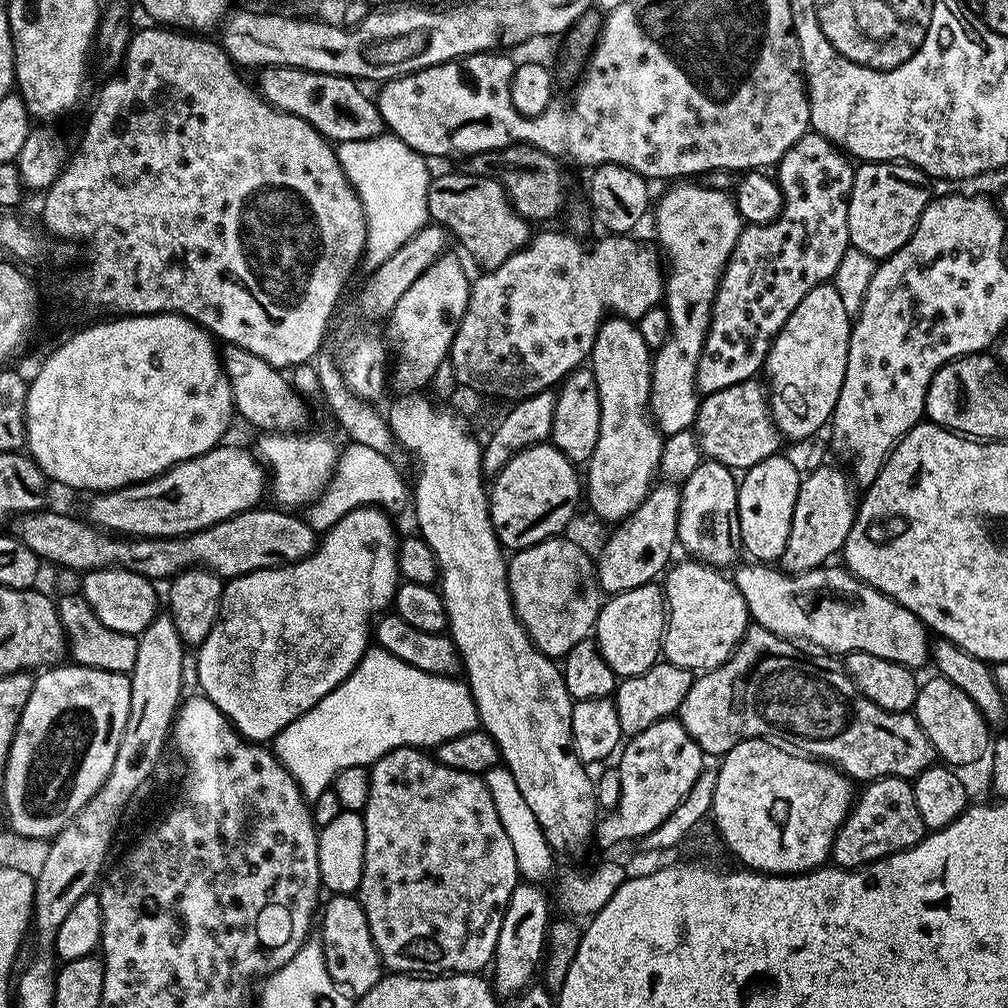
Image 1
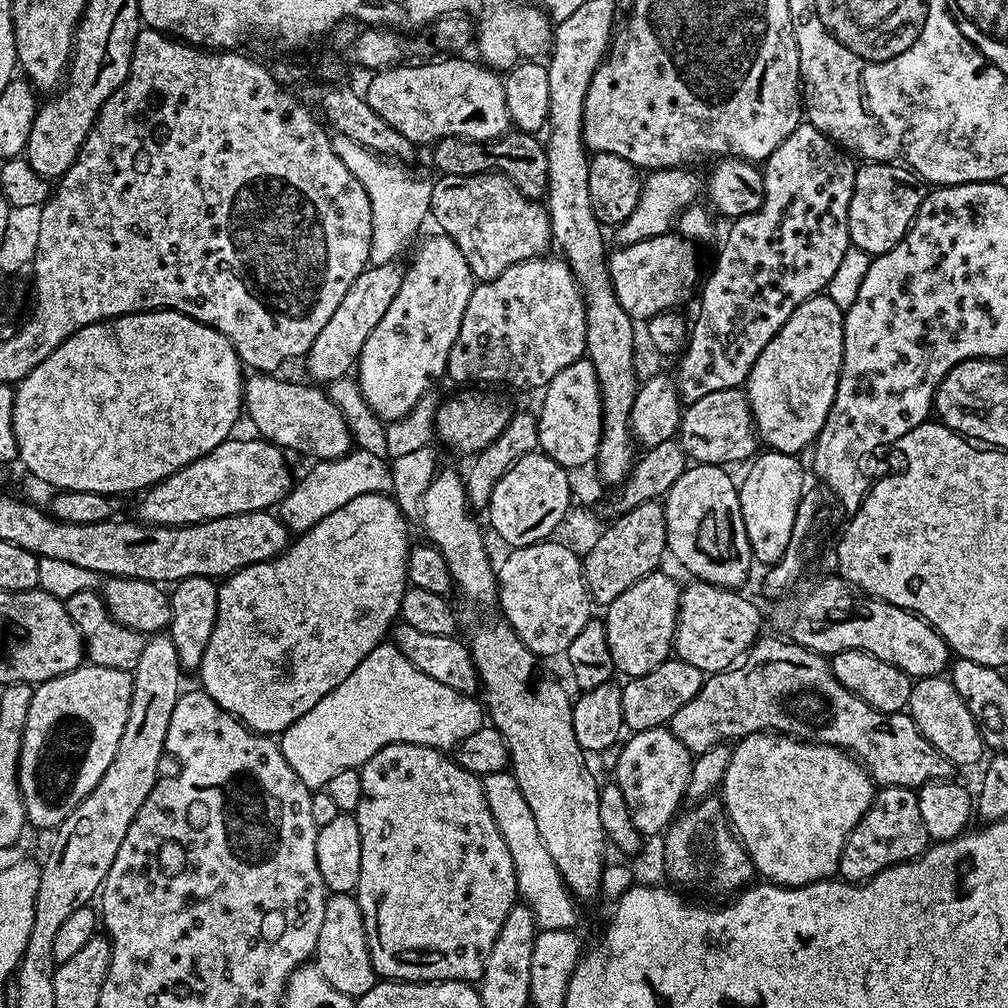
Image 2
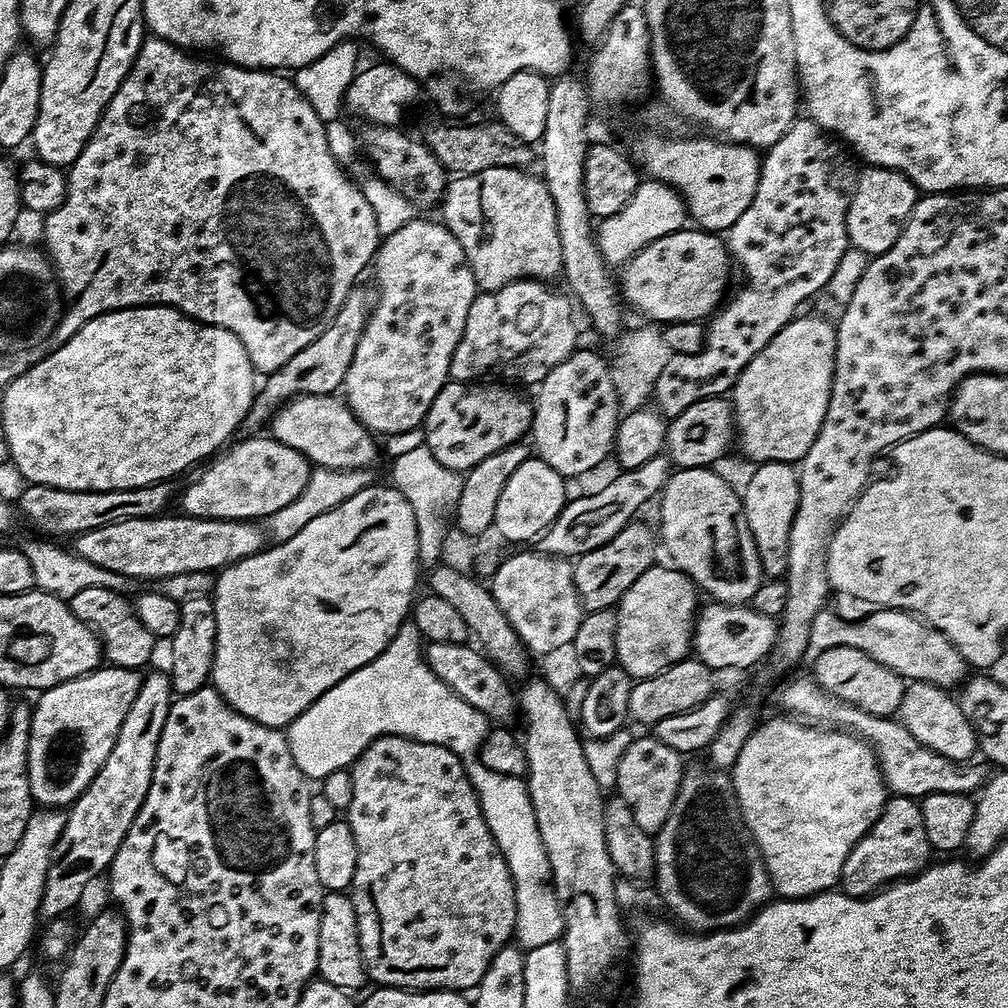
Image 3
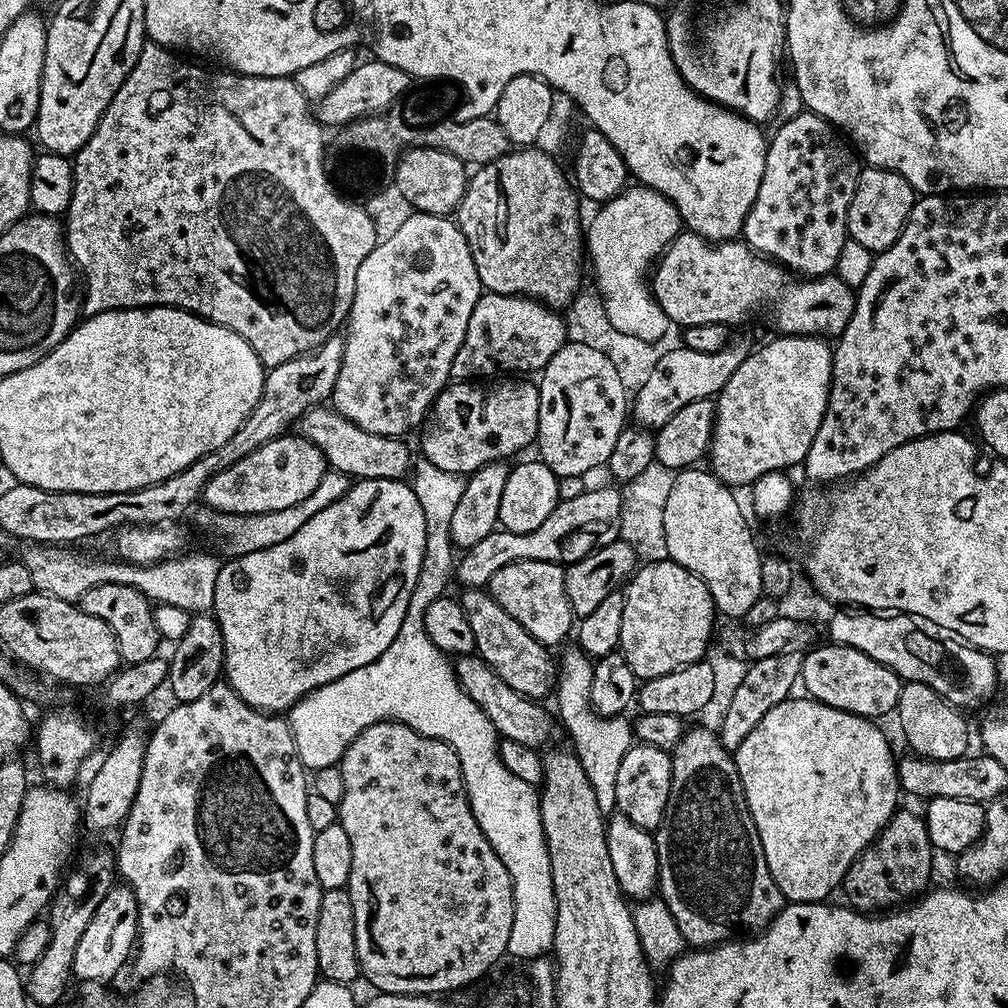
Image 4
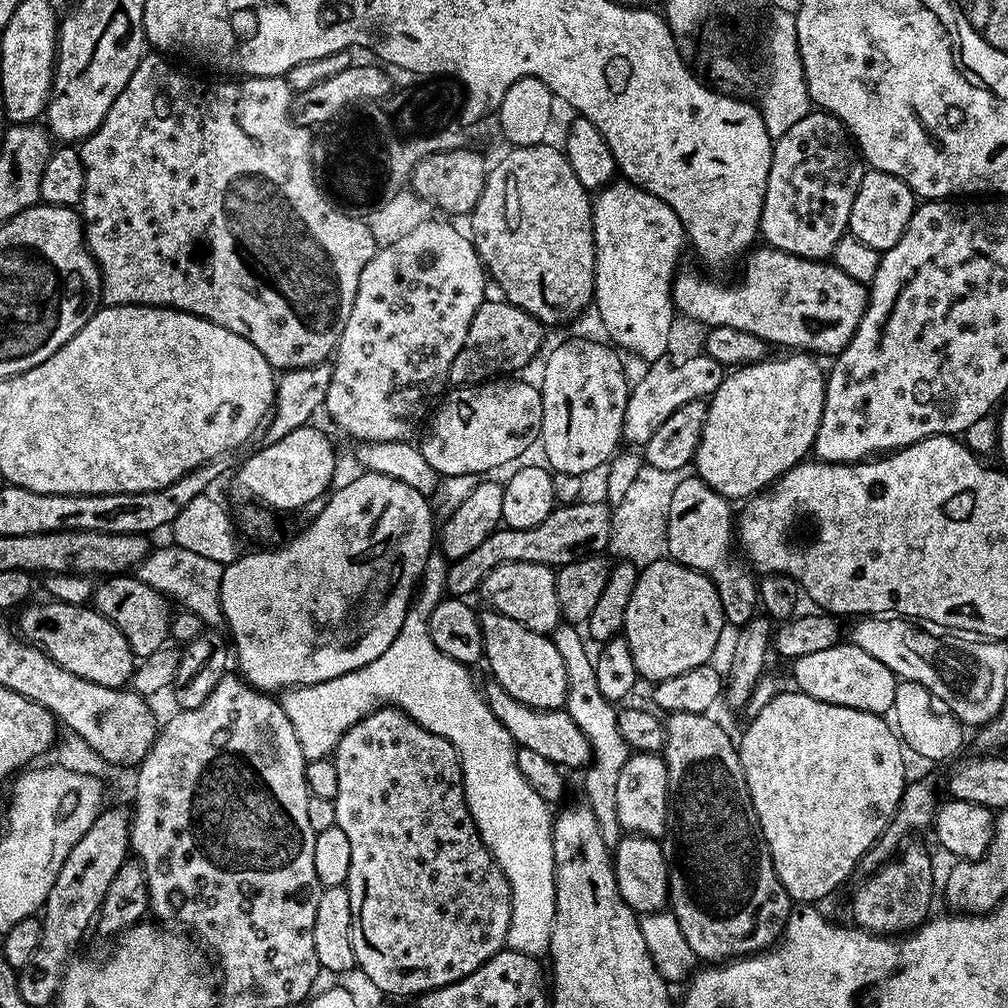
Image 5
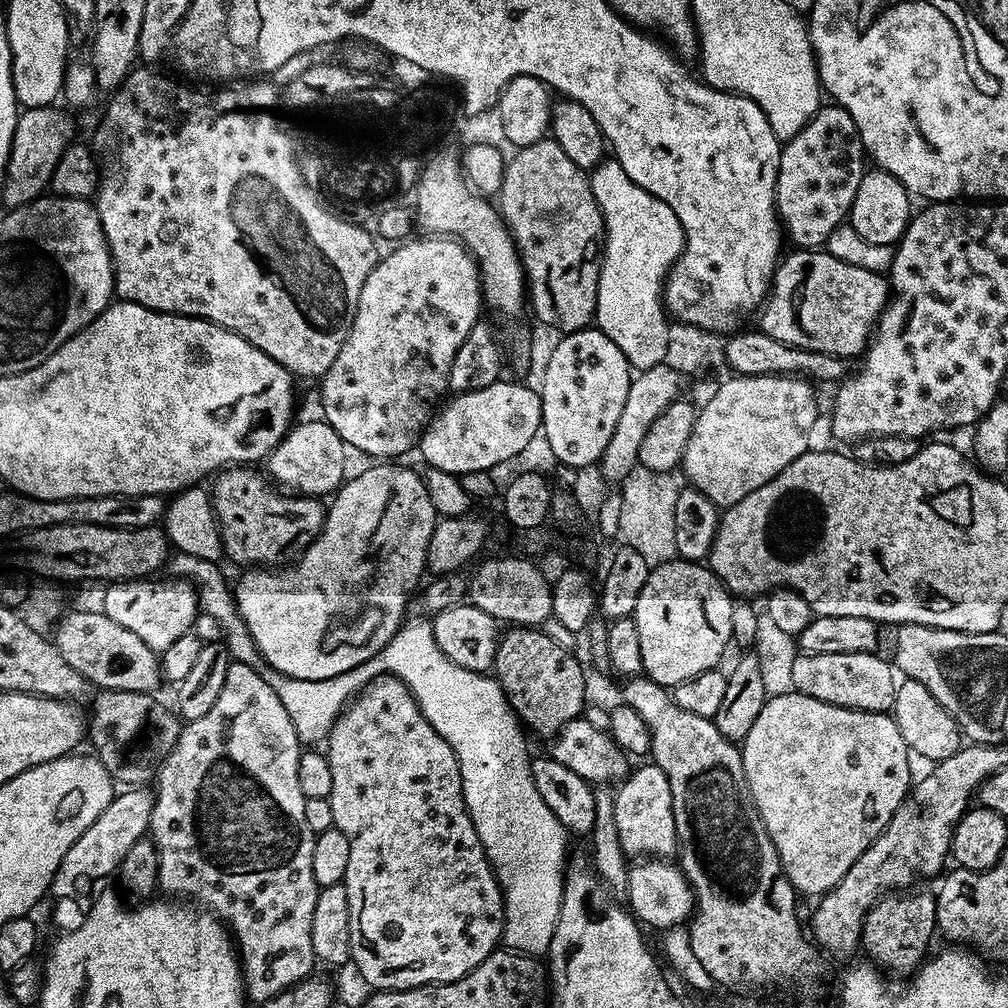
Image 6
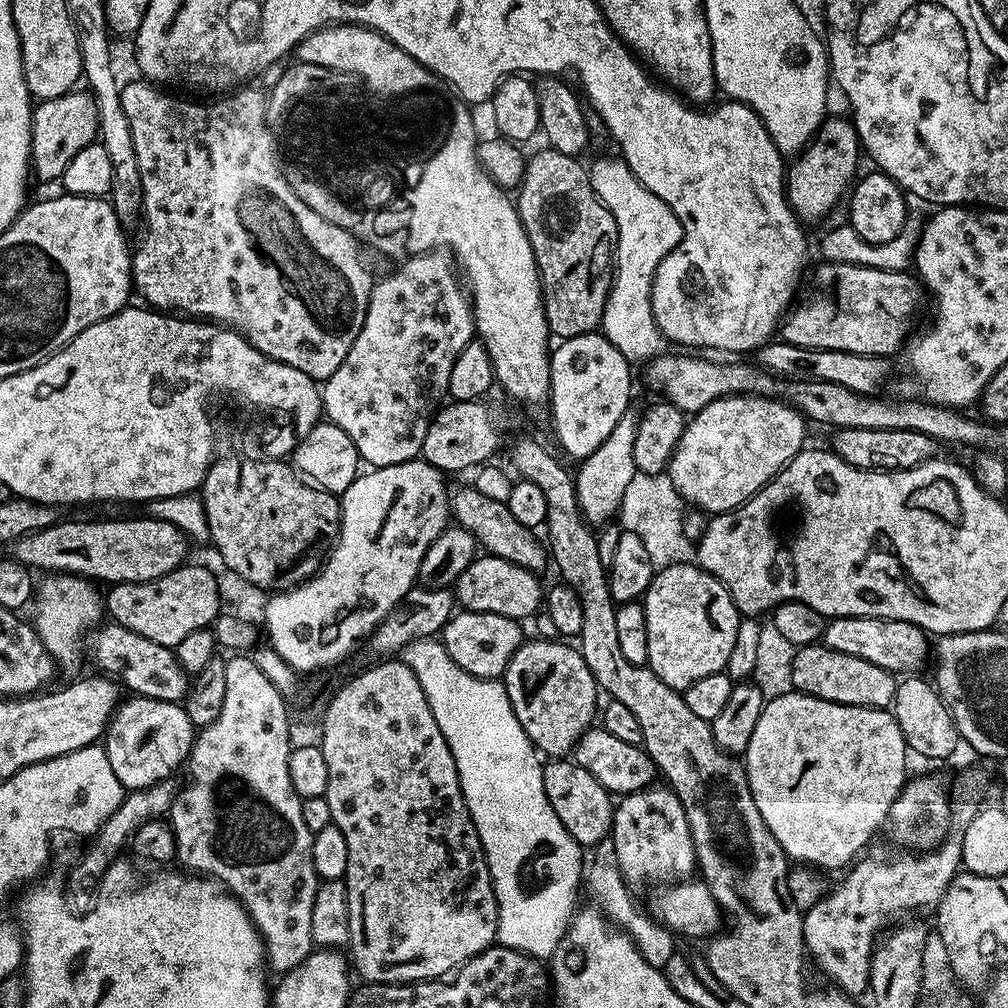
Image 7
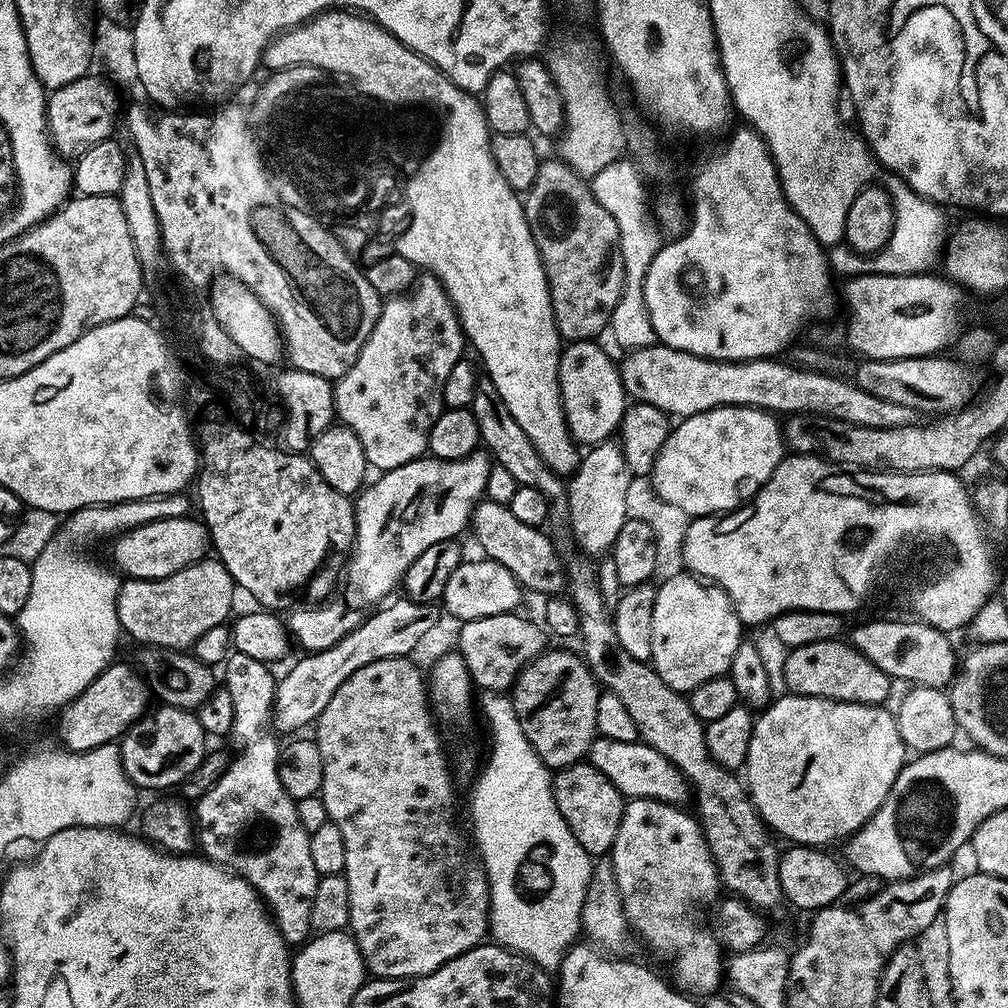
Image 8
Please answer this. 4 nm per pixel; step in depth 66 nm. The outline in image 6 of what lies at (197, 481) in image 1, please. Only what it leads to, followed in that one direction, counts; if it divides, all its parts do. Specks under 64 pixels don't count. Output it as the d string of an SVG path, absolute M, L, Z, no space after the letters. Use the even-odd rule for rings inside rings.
M323 418L299 424L290 428L282 442L278 442L276 449L266 457L267 475L289 493L313 498L331 497L346 479L344 471L348 468L350 449L338 430Z

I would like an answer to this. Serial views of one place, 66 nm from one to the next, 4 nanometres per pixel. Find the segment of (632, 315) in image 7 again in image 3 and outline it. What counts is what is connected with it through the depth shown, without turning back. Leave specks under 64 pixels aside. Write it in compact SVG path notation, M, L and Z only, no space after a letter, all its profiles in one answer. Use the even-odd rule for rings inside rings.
M646 178L640 182L632 199L622 210L599 221L596 245L600 247L602 258L609 266L623 266L630 258L634 258L634 254L638 254L638 250L650 246L650 242L685 227L687 220L687 208L680 193L660 180Z

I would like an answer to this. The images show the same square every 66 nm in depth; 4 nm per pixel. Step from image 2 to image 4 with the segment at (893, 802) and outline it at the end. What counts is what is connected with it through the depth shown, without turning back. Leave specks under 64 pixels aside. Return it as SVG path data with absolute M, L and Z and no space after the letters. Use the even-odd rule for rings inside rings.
M919 811L893 812L879 836L862 850L862 854L858 854L850 870L846 870L842 885L842 893L848 899L845 901L865 914L915 901L921 894L927 893L933 883L932 855L934 849L923 815Z

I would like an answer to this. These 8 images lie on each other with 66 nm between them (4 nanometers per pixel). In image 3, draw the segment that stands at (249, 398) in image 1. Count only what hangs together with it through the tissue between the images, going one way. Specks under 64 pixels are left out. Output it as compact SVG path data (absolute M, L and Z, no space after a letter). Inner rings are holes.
M336 394L296 396L281 404L272 414L270 435L273 440L282 442L286 446L294 446L294 450L301 452L309 462L318 468L368 468L376 460L377 437L360 423L360 419L348 409L347 403Z

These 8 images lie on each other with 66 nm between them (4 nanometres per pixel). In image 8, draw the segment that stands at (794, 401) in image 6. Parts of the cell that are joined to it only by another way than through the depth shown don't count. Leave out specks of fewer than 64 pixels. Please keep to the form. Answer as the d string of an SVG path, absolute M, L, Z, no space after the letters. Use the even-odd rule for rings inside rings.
M723 405L706 410L702 414L683 417L680 424L671 429L654 462L650 481L653 490L662 499L684 510L689 518L714 516L733 511L755 496L756 491L766 483L770 474L783 462L786 455L786 441L781 421L770 411L749 408L746 405Z

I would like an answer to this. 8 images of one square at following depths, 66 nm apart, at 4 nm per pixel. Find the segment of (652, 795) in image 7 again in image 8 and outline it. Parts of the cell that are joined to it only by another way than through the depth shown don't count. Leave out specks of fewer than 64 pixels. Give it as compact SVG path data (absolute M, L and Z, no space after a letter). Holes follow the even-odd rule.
M628 800L624 805L624 813L622 814L622 822L618 826L618 834L612 843L610 859L612 861L612 869L618 878L618 890L622 894L622 906L624 913L628 919L628 924L632 928L633 933L638 937L639 943L644 944L657 956L660 960L665 960L666 963L672 964L672 968L676 971L676 978L680 982L679 987L687 990L689 993L697 994L696 992L704 992L703 994L712 994L717 991L716 988L720 984L720 979L723 981L726 976L726 955L720 949L721 941L714 933L713 929L706 923L704 925L703 908L715 898L719 892L722 892L720 882L720 872L716 869L716 863L712 857L712 852L708 849L708 843L704 837L703 827L695 815L691 811L685 810L683 807L675 804L667 804L666 802L658 802L657 800Z

